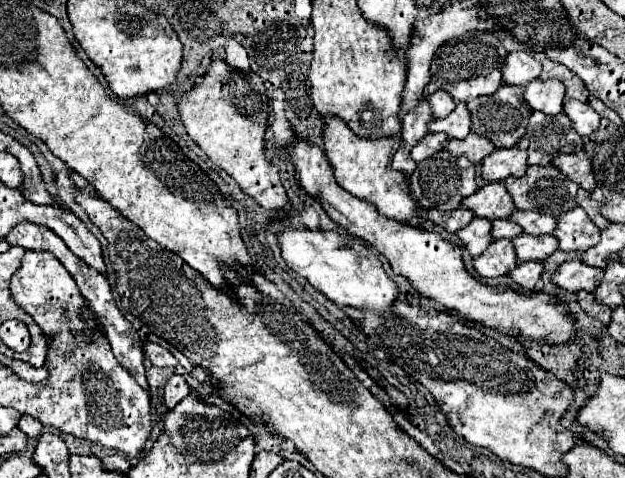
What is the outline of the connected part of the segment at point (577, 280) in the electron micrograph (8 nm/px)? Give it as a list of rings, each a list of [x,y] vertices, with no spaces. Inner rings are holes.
[[[579,258],[575,260],[569,260],[569,262],[563,262],[557,272],[553,274],[553,284],[563,288],[563,290],[569,290],[569,292],[579,292],[579,290],[587,290],[587,292],[593,292],[599,282],[603,278],[603,270],[601,268],[593,268],[593,266],[585,266]]]

